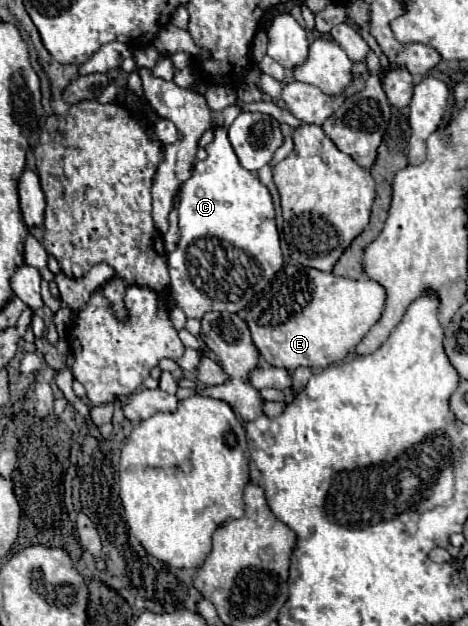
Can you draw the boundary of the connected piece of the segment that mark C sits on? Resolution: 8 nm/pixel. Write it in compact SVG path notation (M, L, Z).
M218 126L214 130L216 138L206 146L208 158L196 162L192 176L184 182L180 190L182 202L178 204L178 224L180 224L180 242L174 252L168 254L168 272L170 284L164 288L164 296L174 306L182 308L186 318L200 320L204 312L226 310L240 312L250 300L268 286L274 274L282 268L284 258L280 250L280 236L274 220L274 204L268 188L258 180L256 174L240 166L228 136L226 128Z

